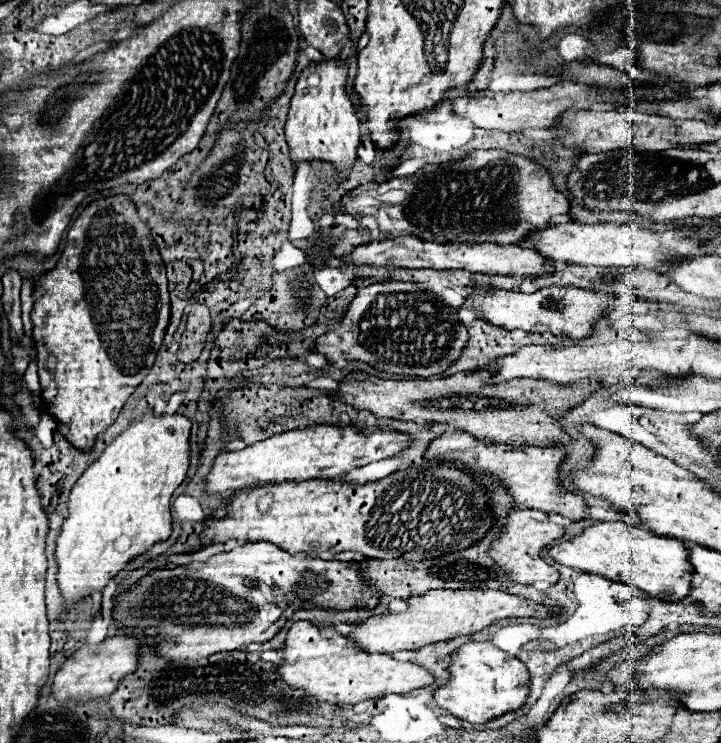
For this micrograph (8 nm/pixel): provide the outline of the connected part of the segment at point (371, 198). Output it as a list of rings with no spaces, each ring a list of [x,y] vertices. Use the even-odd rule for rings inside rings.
[[[474,150],[462,160],[450,164],[434,166],[434,172],[420,170],[418,174],[404,178],[390,178],[382,184],[368,182],[354,190],[348,190],[340,200],[340,212],[356,218],[374,216],[378,220],[378,230],[390,236],[412,234],[430,242],[494,242],[494,244],[514,244],[520,242],[530,230],[544,228],[550,216],[568,214],[568,200],[564,194],[556,192],[548,172],[526,156],[508,154],[504,150]],[[402,190],[400,202],[390,202],[388,192]]]

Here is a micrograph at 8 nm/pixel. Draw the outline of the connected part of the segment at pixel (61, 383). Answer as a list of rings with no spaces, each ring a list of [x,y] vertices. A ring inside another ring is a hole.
[[[96,194],[96,198],[74,220],[58,264],[44,272],[36,280],[36,286],[42,290],[42,296],[34,300],[30,318],[34,324],[32,340],[38,352],[42,400],[58,424],[68,428],[60,432],[72,442],[72,446],[90,450],[94,438],[116,420],[128,396],[146,378],[154,364],[170,320],[166,268],[160,250],[152,240],[152,232],[148,224],[140,220],[134,202],[126,194]]]

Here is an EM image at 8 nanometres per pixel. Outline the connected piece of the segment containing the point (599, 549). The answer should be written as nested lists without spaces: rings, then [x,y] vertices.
[[[622,520],[594,522],[592,526],[584,528],[578,536],[550,546],[548,554],[564,566],[598,574],[610,580],[626,582],[630,586],[636,586],[644,594],[660,600],[682,600],[692,586],[692,566],[688,562],[688,552],[682,540],[658,536],[650,530],[630,526]]]

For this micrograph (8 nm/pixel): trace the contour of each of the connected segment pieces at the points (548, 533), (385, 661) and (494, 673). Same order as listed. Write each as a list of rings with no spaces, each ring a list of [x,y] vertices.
[[[512,510],[506,516],[506,524],[498,530],[498,536],[492,540],[488,548],[488,556],[506,572],[512,582],[518,584],[534,584],[534,582],[548,582],[554,584],[560,574],[544,562],[540,550],[554,542],[558,536],[564,534],[562,526],[556,526],[548,520],[548,514],[536,510]]]
[[[308,620],[294,622],[286,634],[282,648],[278,650],[284,658],[274,672],[294,690],[304,690],[306,694],[338,704],[338,702],[360,702],[366,698],[378,698],[382,694],[406,694],[416,688],[424,688],[434,682],[434,678],[418,664],[398,662],[384,654],[368,654],[360,650],[354,642],[346,640],[336,630],[322,632],[318,624]]]
[[[470,640],[462,644],[456,652],[452,652],[450,658],[452,658],[448,664],[450,678],[446,684],[440,684],[440,688],[434,690],[434,700],[442,710],[450,712],[452,716],[472,724],[484,724],[490,718],[516,710],[526,702],[530,674],[524,662],[518,660],[516,656],[502,652],[490,642]]]

